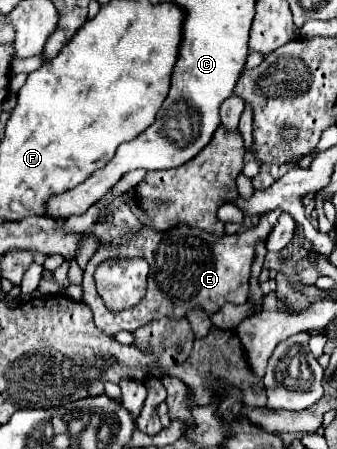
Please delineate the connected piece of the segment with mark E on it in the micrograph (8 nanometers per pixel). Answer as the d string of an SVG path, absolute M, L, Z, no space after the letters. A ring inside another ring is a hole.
M273 209L265 215L261 215L259 223L245 229L243 233L233 233L233 235L211 235L203 229L193 229L193 227L173 227L173 229L167 229L167 231L155 231L151 227L139 227L139 221L135 219L133 221L133 227L119 219L119 217L111 217L109 223L103 223L103 225L93 225L91 231L95 233L95 237L99 239L99 249L97 253L91 257L91 261L87 263L87 269L85 269L85 275L83 275L83 301L91 307L93 311L94 322L103 333L107 335L113 335L117 331L137 331L139 327L147 325L149 321L153 321L157 315L167 315L167 317L183 317L189 309L193 307L203 307L209 315L211 313L217 313L225 303L245 303L247 301L247 293L249 293L249 277L251 277L251 265L255 261L255 247L257 243L265 243L269 233L271 233L271 227L275 227L279 215L283 211L281 209ZM109 257L143 257L151 271L149 271L149 289L147 289L147 295L141 299L141 303L137 303L135 307L129 307L123 311L109 311L103 302L103 299L99 297L97 289L95 289L95 279L93 279L93 273L97 269L97 265Z

